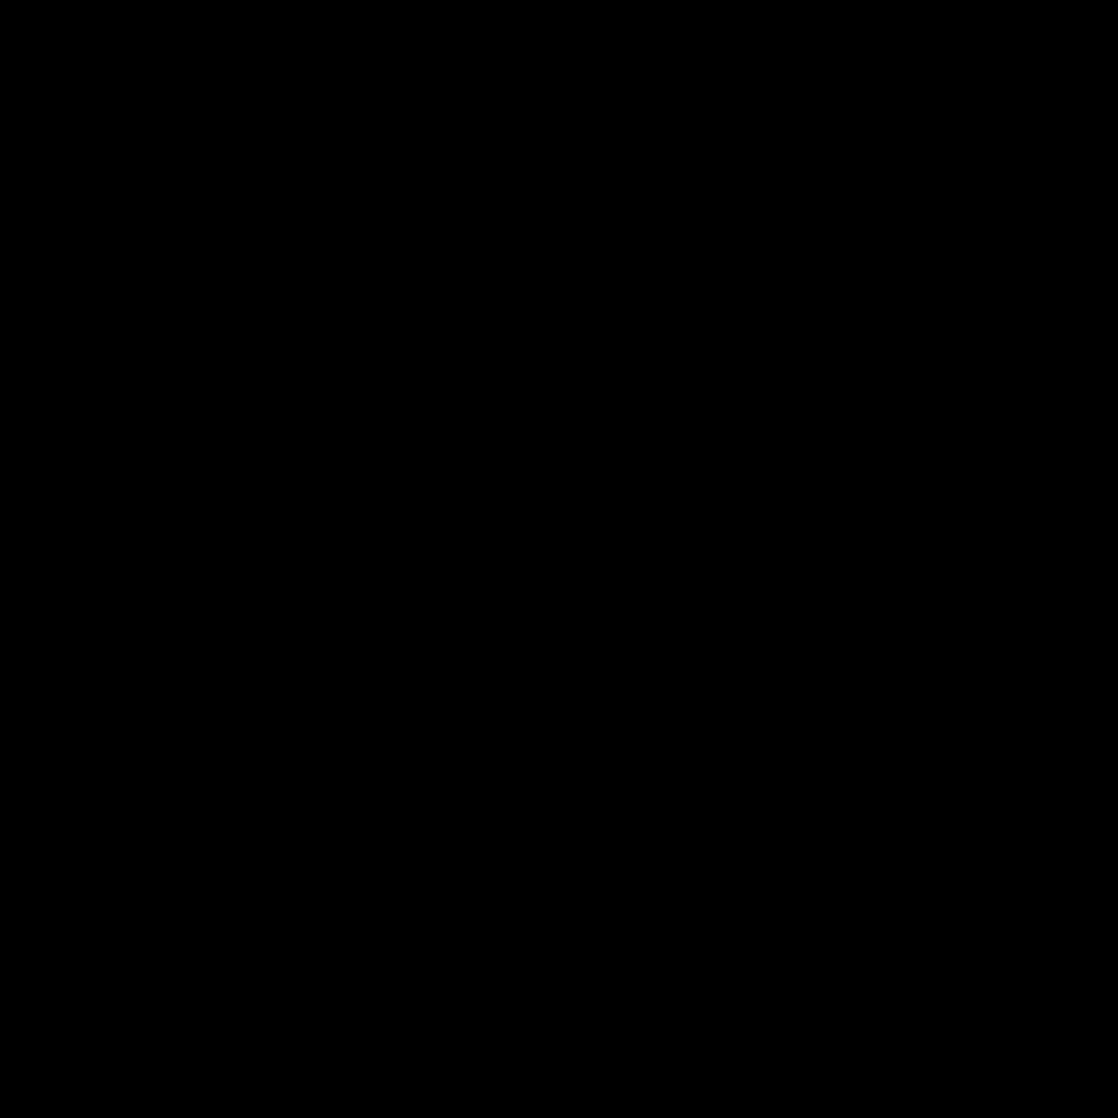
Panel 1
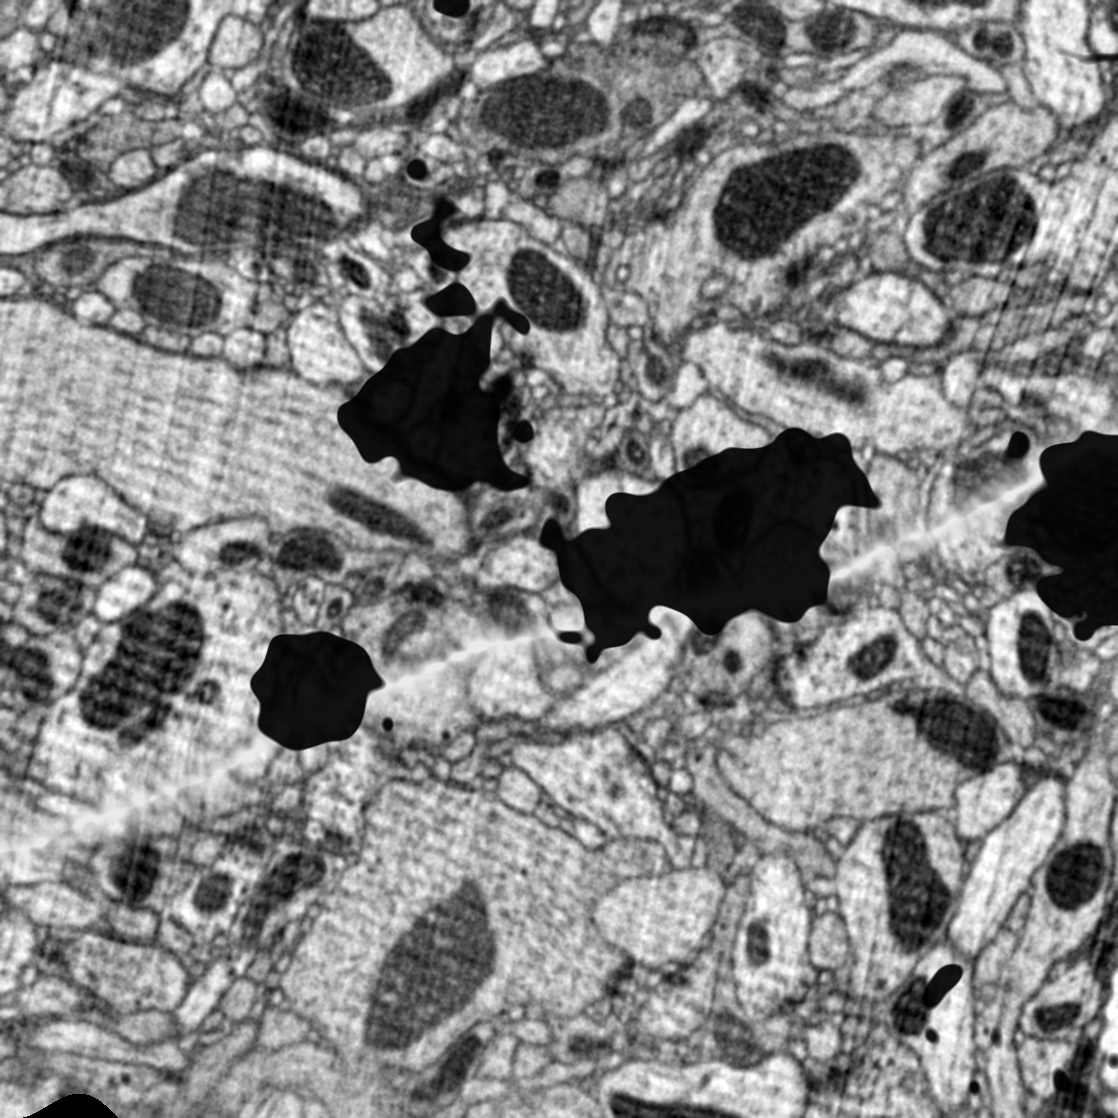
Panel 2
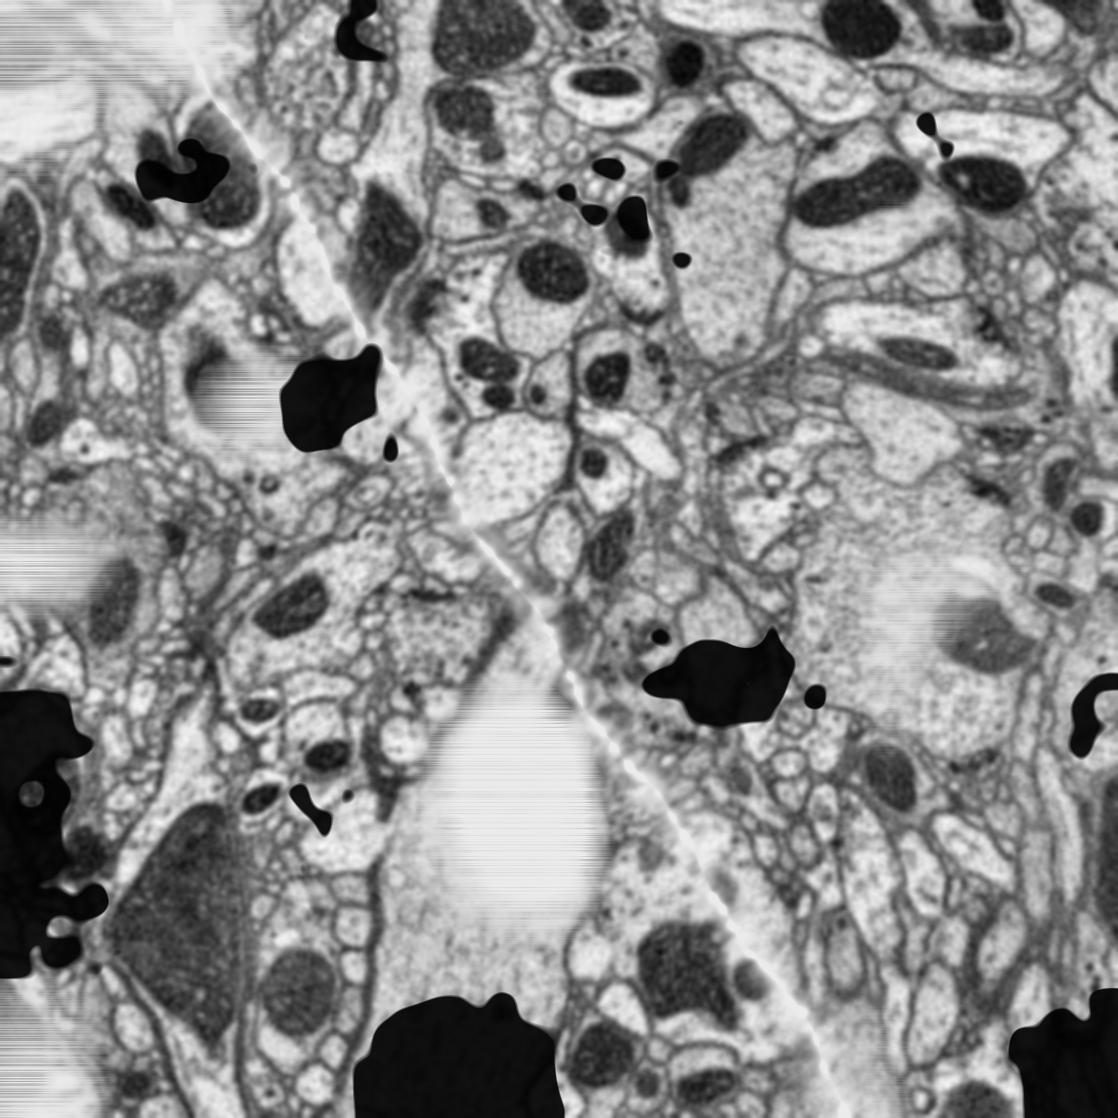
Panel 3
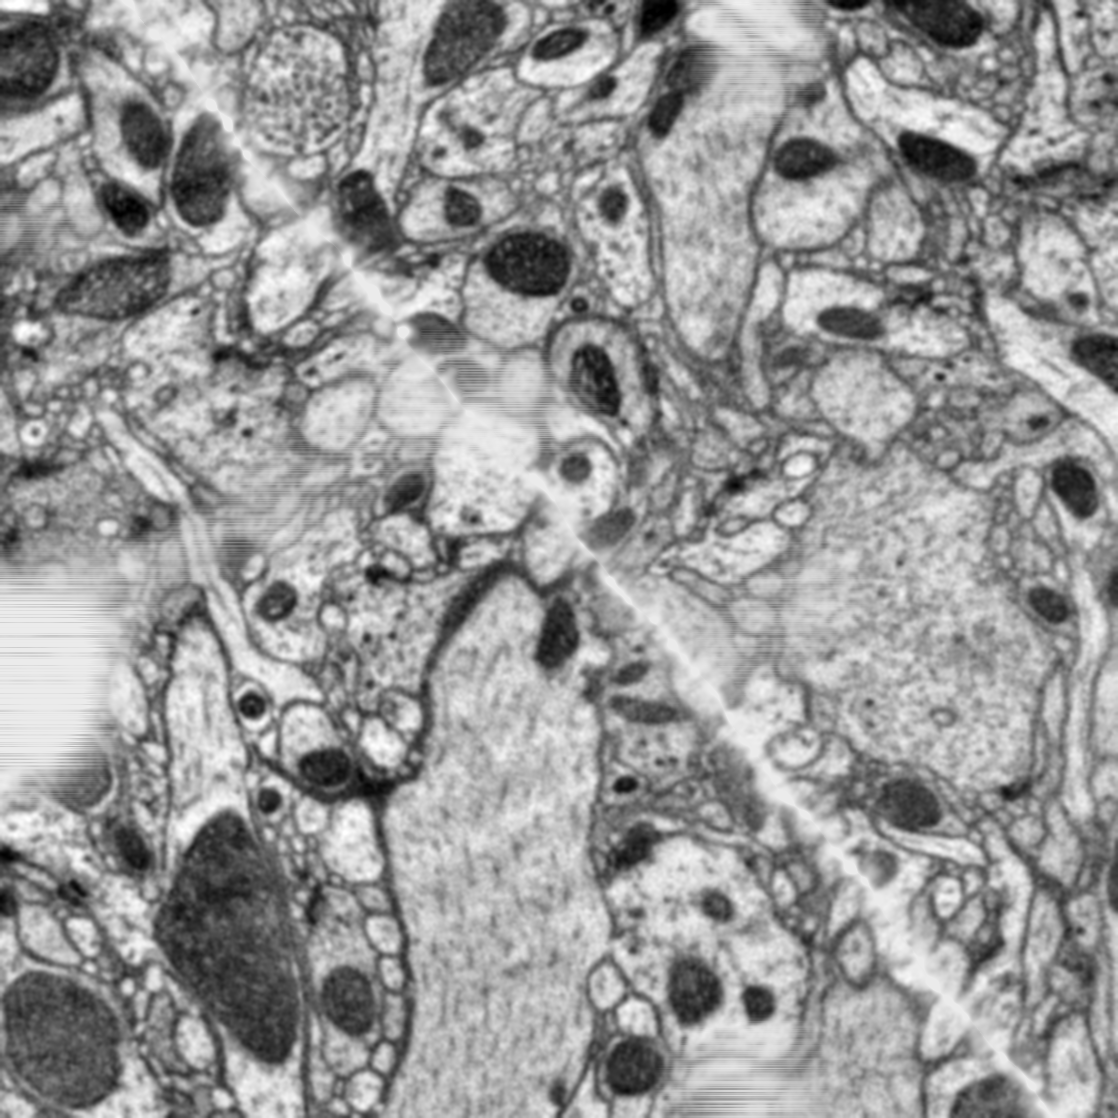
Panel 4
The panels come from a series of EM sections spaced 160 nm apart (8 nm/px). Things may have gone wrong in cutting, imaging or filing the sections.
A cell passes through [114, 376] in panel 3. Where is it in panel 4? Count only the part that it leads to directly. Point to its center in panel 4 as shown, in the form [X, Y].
[223, 604]

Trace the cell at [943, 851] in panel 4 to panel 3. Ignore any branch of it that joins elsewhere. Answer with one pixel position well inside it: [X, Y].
[970, 849]

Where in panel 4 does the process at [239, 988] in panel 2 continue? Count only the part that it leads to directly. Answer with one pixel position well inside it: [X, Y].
[1027, 831]

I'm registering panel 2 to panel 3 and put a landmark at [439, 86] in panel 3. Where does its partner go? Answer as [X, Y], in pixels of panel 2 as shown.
[1008, 473]

